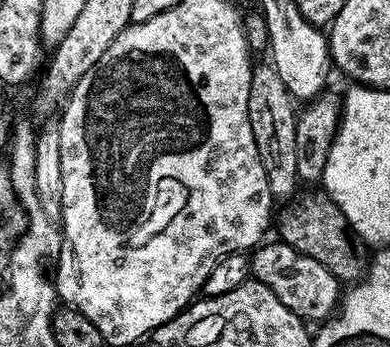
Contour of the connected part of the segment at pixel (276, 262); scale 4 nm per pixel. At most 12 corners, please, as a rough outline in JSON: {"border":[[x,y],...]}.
{"border":[[281,240],[250,255],[250,277],[298,318],[328,321],[339,279]]}

